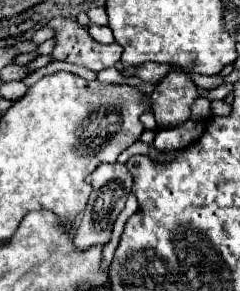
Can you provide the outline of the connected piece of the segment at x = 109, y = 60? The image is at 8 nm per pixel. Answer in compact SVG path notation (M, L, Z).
M52 17L46 25L54 29L56 45L50 53L52 61L76 63L92 71L114 67L120 61L122 47L118 43L98 43L76 19Z

